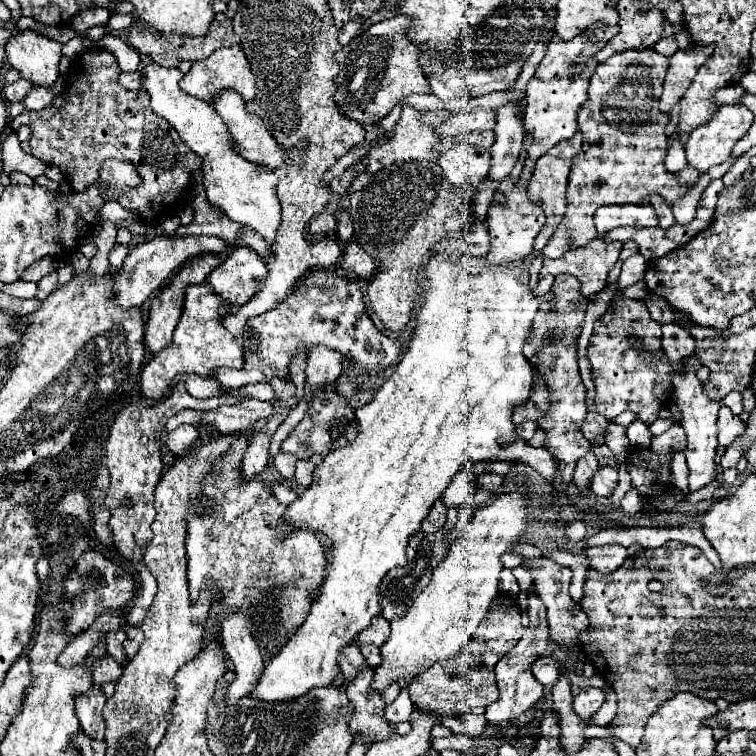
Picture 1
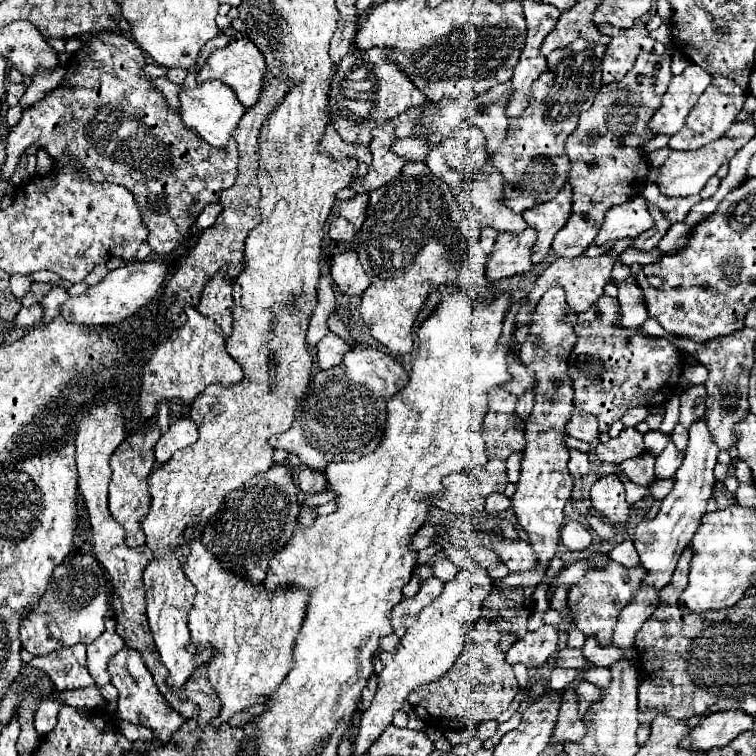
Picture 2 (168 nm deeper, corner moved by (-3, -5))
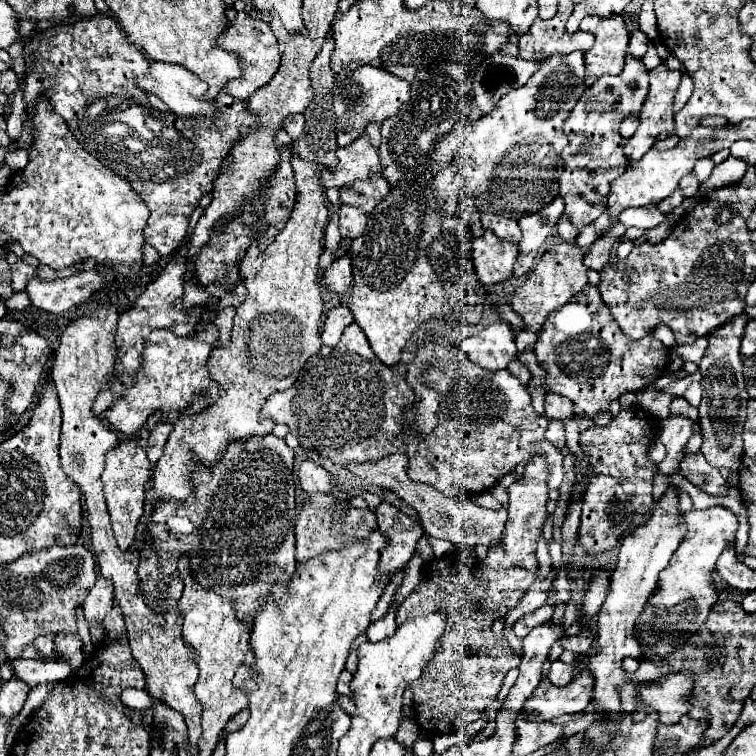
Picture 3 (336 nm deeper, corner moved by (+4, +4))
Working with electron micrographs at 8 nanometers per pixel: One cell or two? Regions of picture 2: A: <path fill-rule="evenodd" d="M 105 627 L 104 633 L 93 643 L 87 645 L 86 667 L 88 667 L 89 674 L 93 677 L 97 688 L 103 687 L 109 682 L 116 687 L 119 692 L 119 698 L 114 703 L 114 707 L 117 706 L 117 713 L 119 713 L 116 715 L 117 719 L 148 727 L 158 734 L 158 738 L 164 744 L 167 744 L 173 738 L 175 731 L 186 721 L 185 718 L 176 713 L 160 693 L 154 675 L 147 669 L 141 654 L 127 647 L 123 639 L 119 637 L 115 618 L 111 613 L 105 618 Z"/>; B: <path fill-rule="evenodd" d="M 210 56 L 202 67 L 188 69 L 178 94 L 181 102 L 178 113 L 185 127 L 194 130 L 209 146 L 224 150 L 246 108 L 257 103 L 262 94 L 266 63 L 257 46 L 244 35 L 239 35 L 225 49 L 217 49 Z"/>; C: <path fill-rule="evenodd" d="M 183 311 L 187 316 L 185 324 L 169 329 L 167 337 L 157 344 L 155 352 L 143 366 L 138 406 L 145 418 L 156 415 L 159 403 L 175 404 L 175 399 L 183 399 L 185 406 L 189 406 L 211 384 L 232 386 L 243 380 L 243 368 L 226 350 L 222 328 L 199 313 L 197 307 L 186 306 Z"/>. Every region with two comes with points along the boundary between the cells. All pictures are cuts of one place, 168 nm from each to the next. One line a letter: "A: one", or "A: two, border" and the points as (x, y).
A: two, border (126, 646), (123, 646), (107, 664), (110, 681)
B: two, border (196, 69), (195, 79), (199, 83), (211, 79), (222, 81), (233, 91), (245, 108)
C: one

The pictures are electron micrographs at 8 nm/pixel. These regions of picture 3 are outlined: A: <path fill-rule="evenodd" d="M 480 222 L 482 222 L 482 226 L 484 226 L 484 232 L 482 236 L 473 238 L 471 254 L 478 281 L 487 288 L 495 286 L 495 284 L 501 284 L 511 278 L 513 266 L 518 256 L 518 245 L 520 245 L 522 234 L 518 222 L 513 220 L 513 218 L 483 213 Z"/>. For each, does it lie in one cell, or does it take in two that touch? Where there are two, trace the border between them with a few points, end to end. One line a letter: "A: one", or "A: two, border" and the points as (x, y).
A: two, border (484, 229), (491, 229), (500, 238), (512, 241), (517, 245)

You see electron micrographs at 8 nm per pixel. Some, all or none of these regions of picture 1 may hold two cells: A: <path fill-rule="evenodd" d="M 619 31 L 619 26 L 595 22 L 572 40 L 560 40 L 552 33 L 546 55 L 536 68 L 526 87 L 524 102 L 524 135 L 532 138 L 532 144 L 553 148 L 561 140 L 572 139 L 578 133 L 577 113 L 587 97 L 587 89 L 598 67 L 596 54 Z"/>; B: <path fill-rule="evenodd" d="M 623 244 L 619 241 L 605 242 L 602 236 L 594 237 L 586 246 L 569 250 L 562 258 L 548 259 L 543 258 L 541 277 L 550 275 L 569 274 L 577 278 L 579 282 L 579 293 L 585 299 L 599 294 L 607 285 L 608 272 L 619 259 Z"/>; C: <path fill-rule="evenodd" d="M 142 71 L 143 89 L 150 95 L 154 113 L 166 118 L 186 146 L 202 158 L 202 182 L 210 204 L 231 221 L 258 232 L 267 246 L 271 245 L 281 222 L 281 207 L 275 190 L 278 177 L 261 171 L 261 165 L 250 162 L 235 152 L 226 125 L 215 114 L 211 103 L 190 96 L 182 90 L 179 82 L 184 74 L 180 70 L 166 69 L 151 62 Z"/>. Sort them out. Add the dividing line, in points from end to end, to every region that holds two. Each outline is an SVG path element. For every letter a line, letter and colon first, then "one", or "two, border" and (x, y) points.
A: one
B: one
C: one

